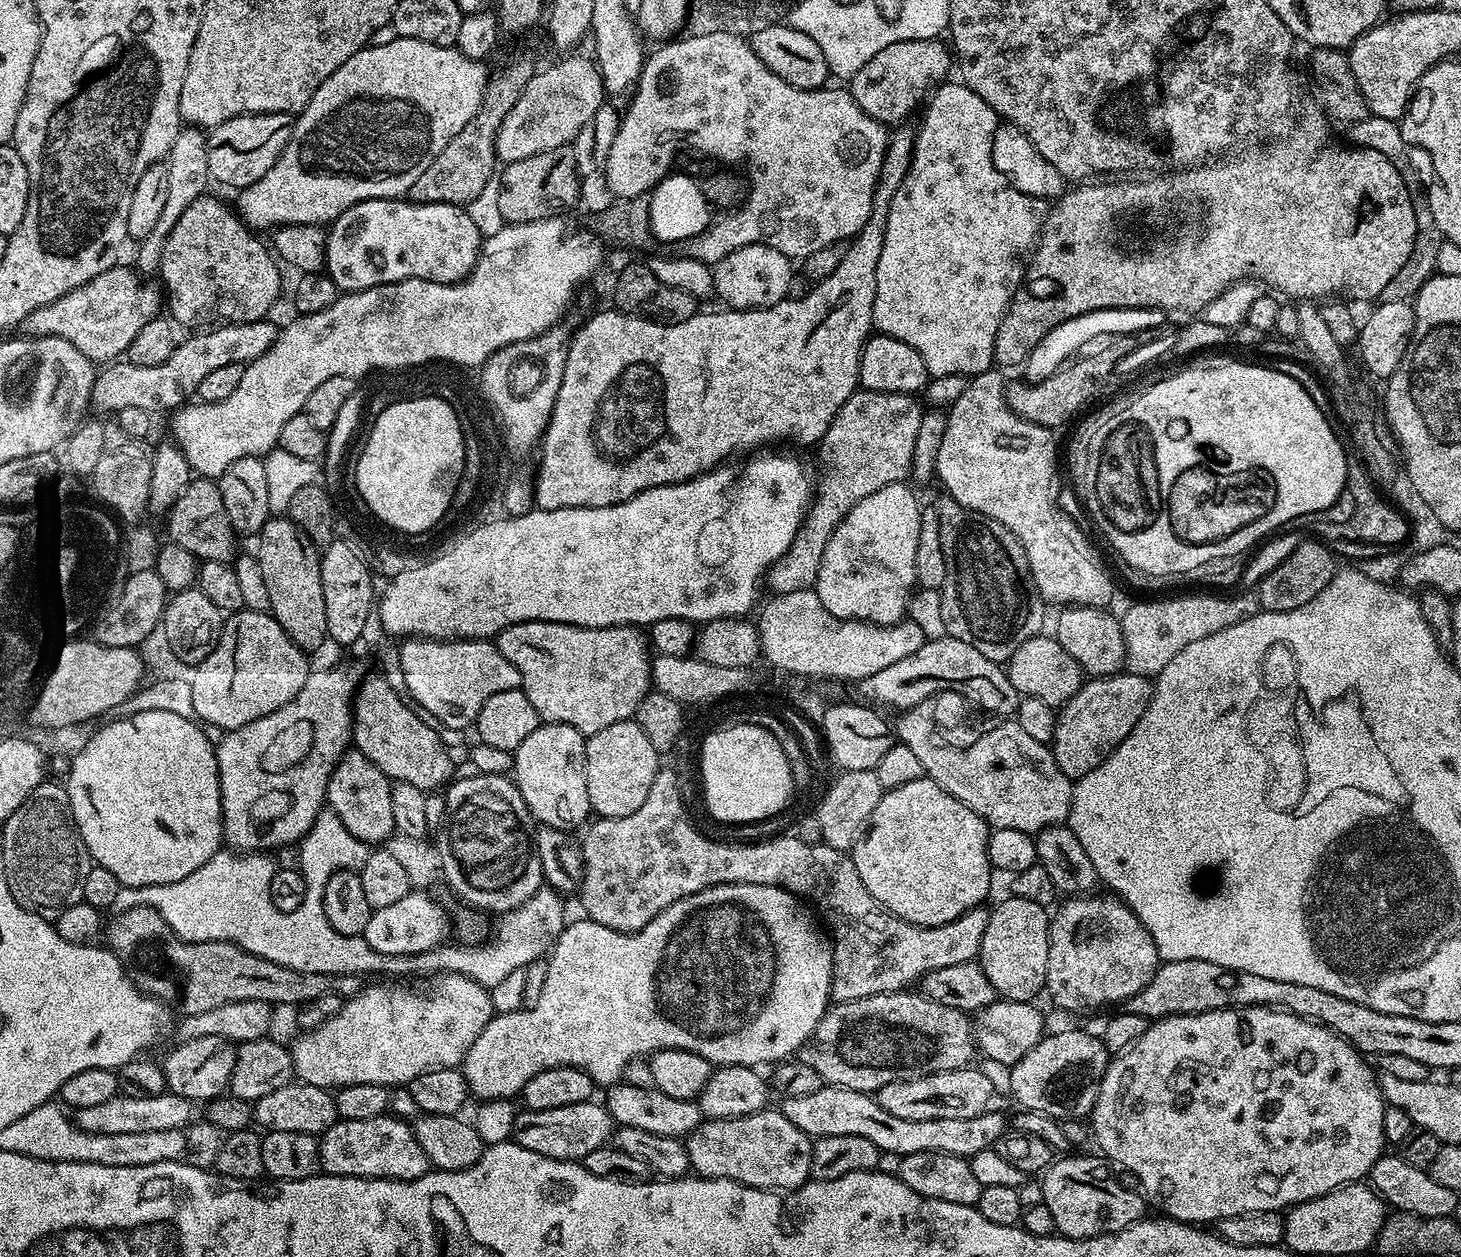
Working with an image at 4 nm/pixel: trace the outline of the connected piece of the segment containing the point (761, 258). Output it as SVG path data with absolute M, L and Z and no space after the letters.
M765 244L742 246L734 254L726 254L712 268L715 295L724 299L729 309L769 308L787 297L787 287L794 273L793 261Z

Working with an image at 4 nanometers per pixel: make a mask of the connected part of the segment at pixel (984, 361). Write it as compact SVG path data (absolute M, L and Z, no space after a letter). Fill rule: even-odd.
M963 82L948 83L941 83L927 99L926 107L923 109L924 121L916 132L912 165L902 186L898 186L898 194L894 194L890 202L890 210L886 218L886 238L882 242L882 254L878 258L878 290L874 298L872 322L879 335L898 338L906 342L906 346L918 350L918 354L922 354L922 362L926 362L929 377L962 374L971 378L993 367L994 338L998 334L1002 318L1008 313L1014 294L1028 275L1032 254L1036 250L1036 245L1040 243L1040 233L1044 231L1044 217L1048 215L1050 208L1044 200L1031 197L1016 189L1008 178L999 172L998 167L994 166L991 147L994 146L994 134L998 125L996 111L985 100L978 98L978 94L974 94L974 90L970 90Z

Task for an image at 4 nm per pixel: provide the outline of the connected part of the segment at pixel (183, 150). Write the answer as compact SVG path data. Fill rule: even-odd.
M195 126L181 127L178 138L174 138L174 146L166 157L168 165L166 170L166 202L162 205L162 214L158 217L158 222L154 222L154 230L150 230L150 234L146 234L143 240L139 241L137 247L140 249L136 252L137 265L135 264L135 267L141 273L155 273L159 269L162 246L170 234L170 230L174 228L174 222L178 222L178 218L182 218L182 213L186 210L186 206L190 206L190 202L194 202L209 191L210 177L208 175L208 163L206 162L207 149L208 141L205 133Z

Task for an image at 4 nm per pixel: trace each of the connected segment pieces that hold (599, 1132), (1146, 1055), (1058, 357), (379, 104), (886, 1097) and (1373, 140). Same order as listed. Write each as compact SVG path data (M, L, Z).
M587 1100L574 1106L558 1106L554 1110L517 1111L511 1139L526 1150L534 1150L534 1154L542 1154L546 1158L583 1162L586 1154L605 1147L614 1131L614 1121L607 1107L596 1103Z
M1250 1006L1185 1016L1164 1016L1160 1020L1151 1021L1146 1034L1142 1034L1142 1038L1138 1038L1132 1048L1109 1059L1102 1086L1098 1090L1096 1105L1092 1107L1090 1132L1094 1140L1100 1143L1099 1151L1113 1165L1121 1164L1137 1180L1135 1183L1146 1197L1147 1203L1151 1207L1153 1204L1160 1211L1157 1213L1165 1217L1178 1220L1182 1224L1212 1226L1234 1214L1250 1214L1250 1210L1280 1212L1294 1204L1325 1196L1331 1188L1363 1181L1371 1173L1376 1159L1385 1151L1382 1114L1386 1105L1384 1096L1380 1093L1377 1073L1368 1069L1367 1062L1369 1063L1349 1040L1343 1040L1323 1024L1304 1020L1293 1012L1283 1012L1281 1008Z
M1111 308L1110 310L1094 310L1090 314L1070 318L1066 322L1054 326L1054 330L1050 330L1050 334L1046 334L1046 338L1042 338L1042 342L1038 342L1038 346L1034 346L1034 350L1030 350L1027 360L1022 365L1023 379L1027 383L1033 384L1050 378L1050 374L1063 368L1081 351L1079 348L1083 344L1088 344L1091 340L1096 339L1099 341L1101 338L1125 336L1147 328L1160 328L1163 320L1166 320L1166 316L1159 308Z
M405 36L364 48L314 90L314 98L295 117L290 142L274 166L258 182L239 189L235 211L252 230L275 230L282 224L328 226L358 202L403 197L426 166L446 150L450 138L478 114L488 85L488 66L485 61L470 59L455 46L443 48Z
M969 1066L913 1080L890 1082L874 1095L882 1110L898 1118L911 1118L913 1122L922 1122L922 1118L974 1118L989 1111L992 1080L986 1073L979 1072L976 1066Z
M1369 115L1362 122L1351 125L1347 129L1348 136L1353 145L1357 148L1373 148L1378 150L1378 154L1382 154L1386 158L1390 158L1390 162L1394 166L1394 170L1398 170L1398 174L1402 178L1402 182L1406 186L1406 190L1410 194L1410 202L1414 206L1414 222L1416 223L1416 233L1414 234L1414 250L1410 254L1410 258L1406 262L1406 266L1402 266L1402 270L1398 270L1394 281L1394 288L1397 288L1399 295L1404 298L1415 297L1426 281L1436 272L1436 263L1438 262L1438 250L1444 244L1445 238L1442 230L1438 230L1438 222L1434 222L1434 210L1430 210L1430 188L1420 177L1420 172L1416 169L1416 164L1412 161L1413 153L1410 146L1402 138L1402 130L1397 121L1390 118L1378 118Z

